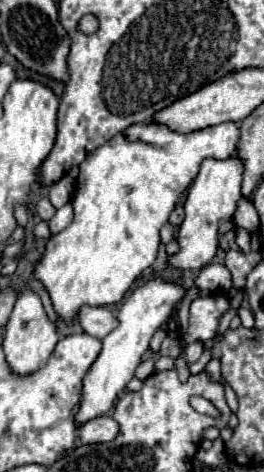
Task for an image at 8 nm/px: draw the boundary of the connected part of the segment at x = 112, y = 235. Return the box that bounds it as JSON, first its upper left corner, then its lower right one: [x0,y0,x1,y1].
[33,122,241,324]

